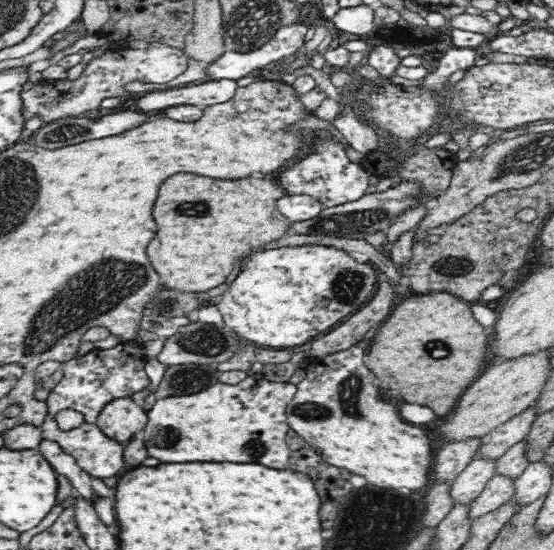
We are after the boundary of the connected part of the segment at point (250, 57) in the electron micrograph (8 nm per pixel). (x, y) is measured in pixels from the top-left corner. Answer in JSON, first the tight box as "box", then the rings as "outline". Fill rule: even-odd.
{"box":[199,26,308,82],"outline":[[[283,26],[278,29],[278,32],[276,32],[276,34],[274,34],[266,44],[262,44],[262,46],[260,46],[260,48],[256,48],[256,50],[250,50],[250,52],[226,50],[225,53],[222,54],[220,58],[216,58],[214,62],[205,64],[205,76],[201,78],[199,82],[208,82],[220,79],[237,81],[240,78],[244,78],[244,76],[259,74],[262,69],[268,70],[273,64],[282,62],[282,60],[286,58],[288,59],[288,56],[296,54],[296,52],[304,46],[304,43],[306,42],[304,37],[306,36],[307,30],[308,26]]]}

